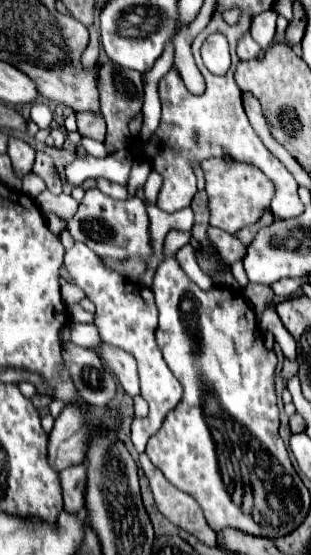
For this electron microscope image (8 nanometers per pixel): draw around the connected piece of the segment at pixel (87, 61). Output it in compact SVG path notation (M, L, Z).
M95 25L89 27L89 35L91 35L91 41L83 53L83 67L89 67L97 61L99 57L99 47L101 47L101 41L99 41L99 31L95 29Z

